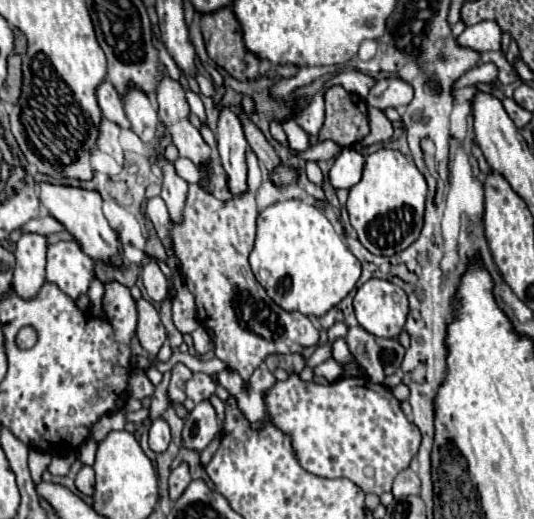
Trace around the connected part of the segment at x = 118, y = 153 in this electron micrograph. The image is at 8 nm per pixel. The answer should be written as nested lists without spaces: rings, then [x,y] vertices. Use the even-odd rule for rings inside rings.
[[[103,120],[97,144],[99,144],[99,150],[111,154],[119,164],[123,164],[125,158],[123,158],[123,148],[119,144],[119,132],[121,132],[121,128],[117,124],[113,124],[109,120]]]

